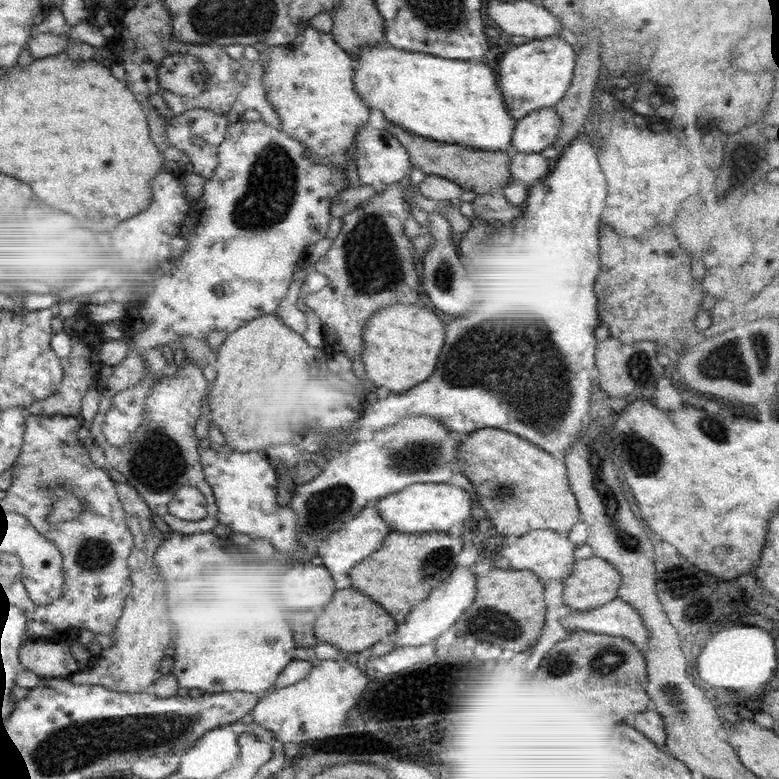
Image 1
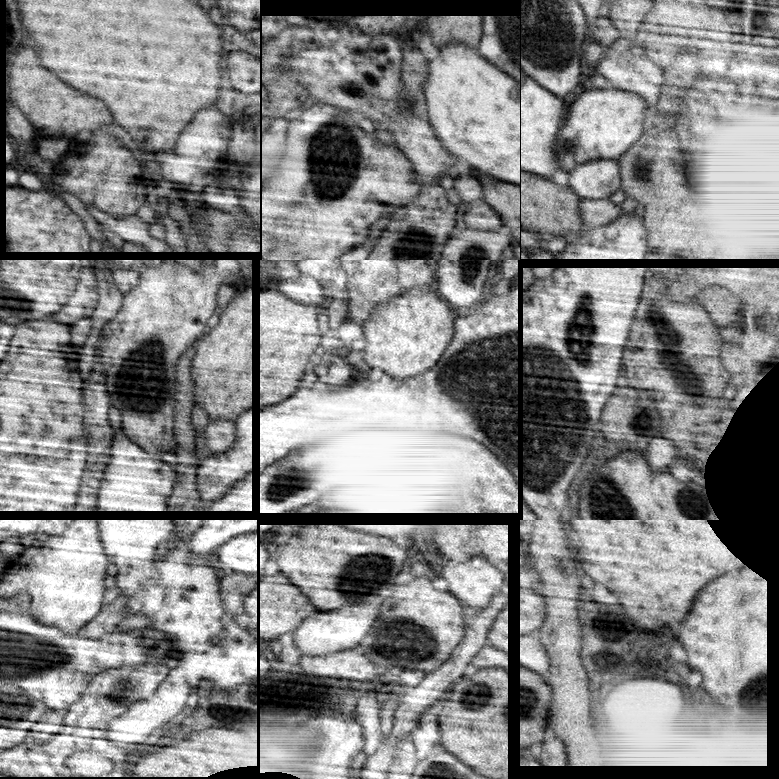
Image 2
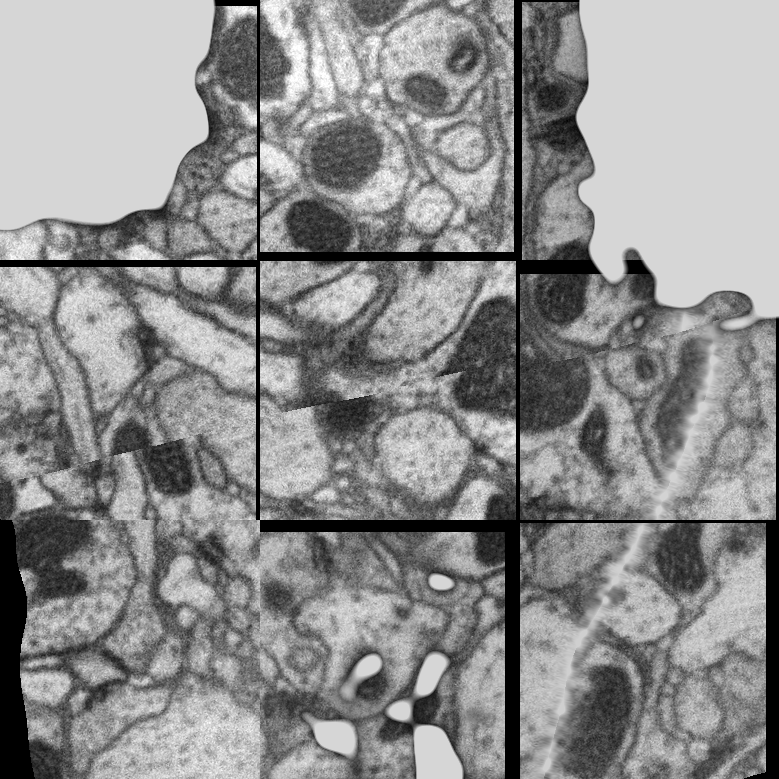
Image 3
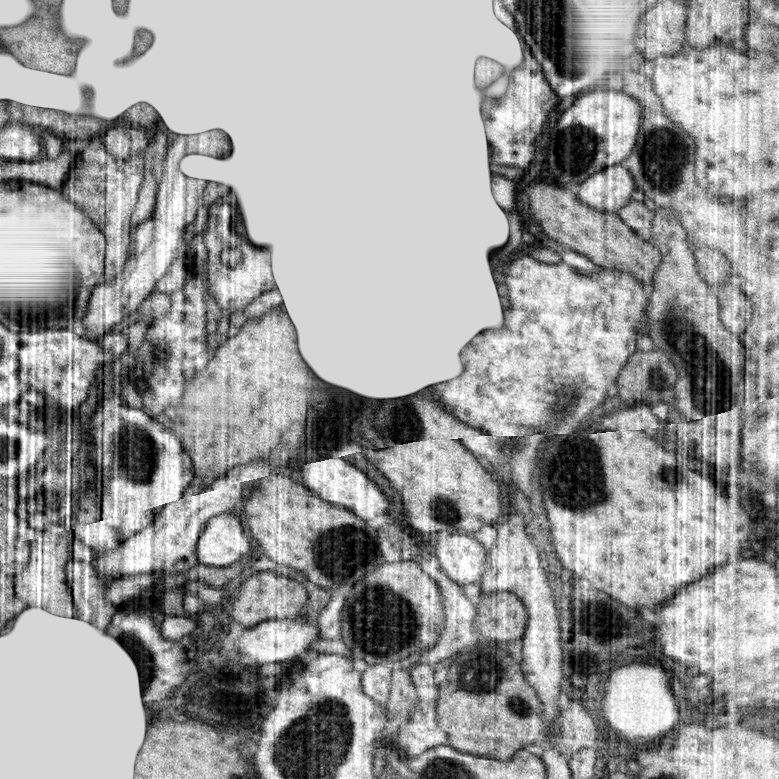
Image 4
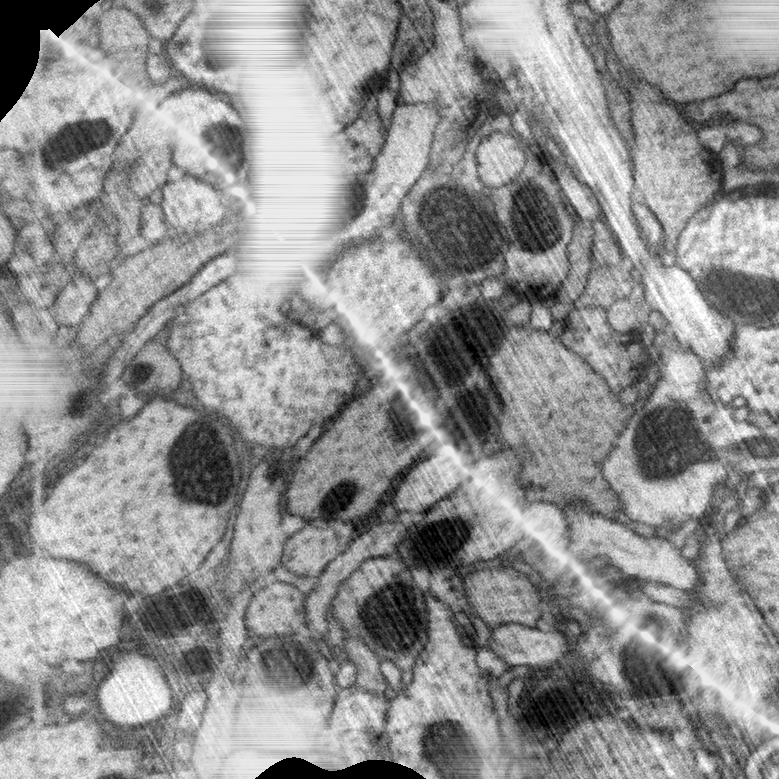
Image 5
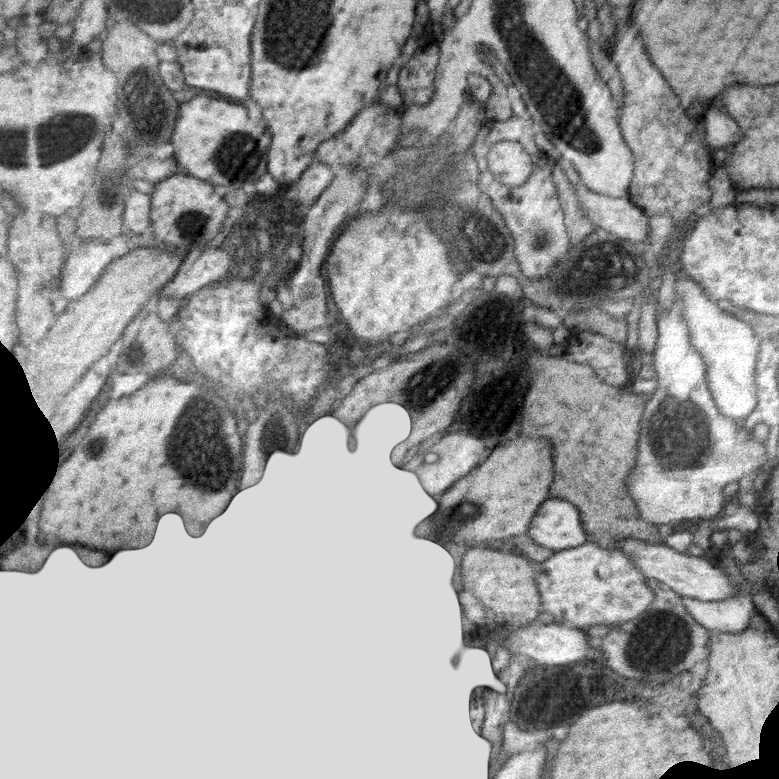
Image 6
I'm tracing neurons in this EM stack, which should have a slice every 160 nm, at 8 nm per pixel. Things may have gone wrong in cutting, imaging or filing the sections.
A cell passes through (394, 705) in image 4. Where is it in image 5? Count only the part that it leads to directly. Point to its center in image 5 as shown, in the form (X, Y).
(369, 665)

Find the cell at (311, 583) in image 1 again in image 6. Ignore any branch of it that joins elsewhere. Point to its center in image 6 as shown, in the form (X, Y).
(559, 525)

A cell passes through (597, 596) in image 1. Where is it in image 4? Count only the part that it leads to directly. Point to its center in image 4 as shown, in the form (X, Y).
(498, 618)

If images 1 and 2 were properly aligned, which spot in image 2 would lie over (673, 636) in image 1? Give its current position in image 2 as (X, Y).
(590, 685)

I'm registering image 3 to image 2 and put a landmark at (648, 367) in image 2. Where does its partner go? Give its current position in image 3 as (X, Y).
(656, 401)

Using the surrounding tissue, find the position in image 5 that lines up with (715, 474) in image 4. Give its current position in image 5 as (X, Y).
(55, 477)

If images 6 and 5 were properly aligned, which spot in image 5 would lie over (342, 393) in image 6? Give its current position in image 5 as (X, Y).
(348, 398)

